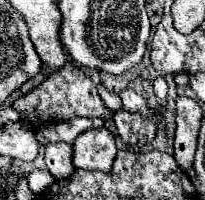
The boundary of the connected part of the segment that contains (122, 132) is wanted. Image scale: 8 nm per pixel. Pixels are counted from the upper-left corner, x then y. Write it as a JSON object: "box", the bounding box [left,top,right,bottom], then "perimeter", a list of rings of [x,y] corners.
{"box":[114,110,158,146],"perimeter":[[[120,110],[114,114],[116,132],[130,146],[151,142],[156,136],[156,120],[158,120],[158,114],[152,118],[142,118],[126,110]]]}

